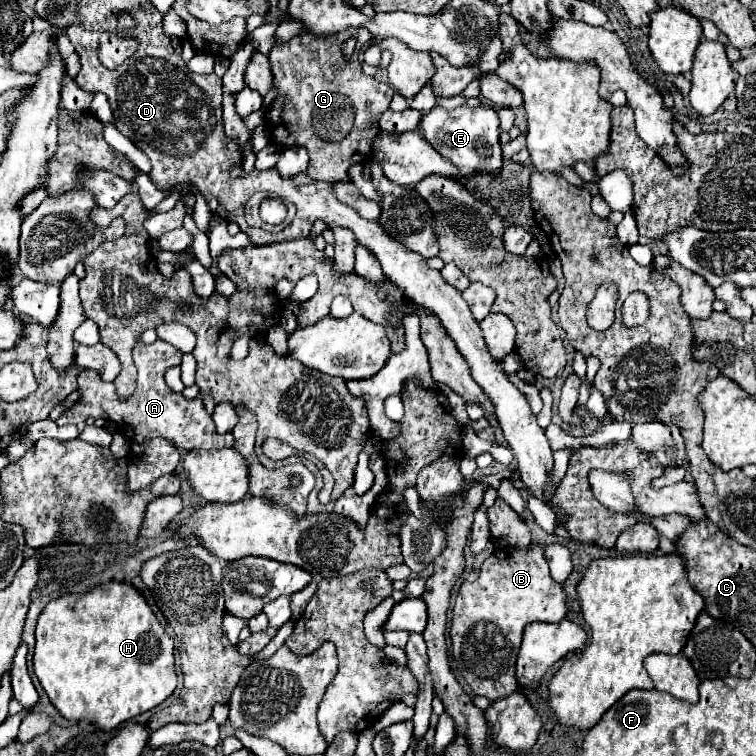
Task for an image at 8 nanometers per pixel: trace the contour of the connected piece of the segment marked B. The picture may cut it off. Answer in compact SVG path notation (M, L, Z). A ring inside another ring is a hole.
M541 546L527 548L497 548L481 566L481 574L475 582L463 582L459 594L455 598L453 608L453 624L451 624L451 668L457 672L461 680L469 684L473 694L485 696L491 702L507 698L517 690L515 678L515 658L521 646L523 628L531 622L561 622L567 616L567 594L561 584L557 584L543 556Z

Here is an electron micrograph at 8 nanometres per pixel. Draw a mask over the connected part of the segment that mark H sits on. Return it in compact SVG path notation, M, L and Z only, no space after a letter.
M109 580L85 594L67 594L51 600L37 620L35 630L35 674L51 704L67 720L91 720L101 730L115 730L123 722L139 716L175 692L177 672L173 640L149 608L147 600L131 584Z

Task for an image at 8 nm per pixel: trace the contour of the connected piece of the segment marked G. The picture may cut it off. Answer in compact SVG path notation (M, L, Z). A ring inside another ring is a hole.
M343 30L341 34L333 34L333 38L313 38L313 34L301 34L295 36L291 42L285 44L275 44L269 52L273 76L275 76L275 86L277 94L273 98L273 104L265 112L265 122L269 130L271 144L279 148L297 148L303 146L309 152L309 168L307 174L309 178L323 180L323 182L349 182L349 168L353 164L367 164L371 162L371 148L373 140L379 134L379 118L385 110L389 110L389 102L395 94L395 90L377 78L365 76L361 70L359 62L359 48L373 40L373 34L369 30ZM347 38L357 40L357 48L351 54L349 60L343 58L341 54L341 44Z

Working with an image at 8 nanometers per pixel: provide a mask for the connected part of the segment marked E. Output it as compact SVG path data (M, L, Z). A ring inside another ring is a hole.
M435 106L429 110L421 122L419 128L423 132L423 138L431 142L431 146L447 160L451 160L463 174L487 170L497 174L501 170L501 144L499 144L499 118L491 106L459 106L455 110L445 110L441 106Z

